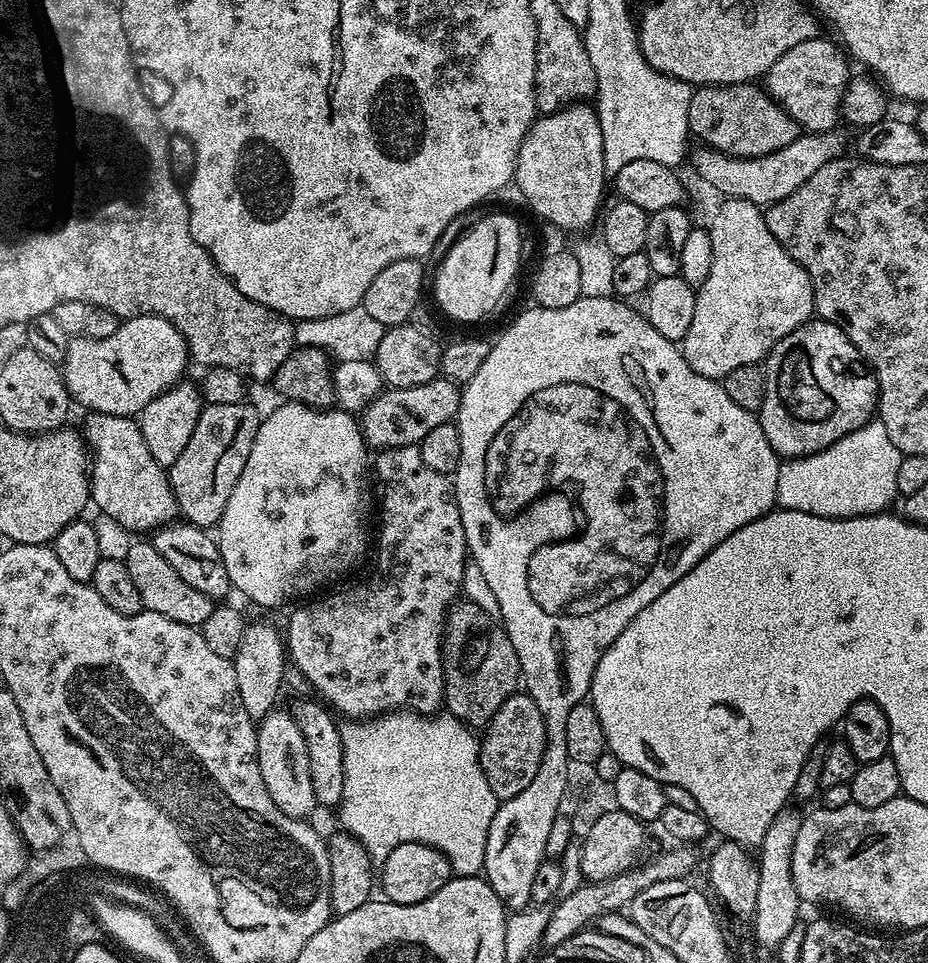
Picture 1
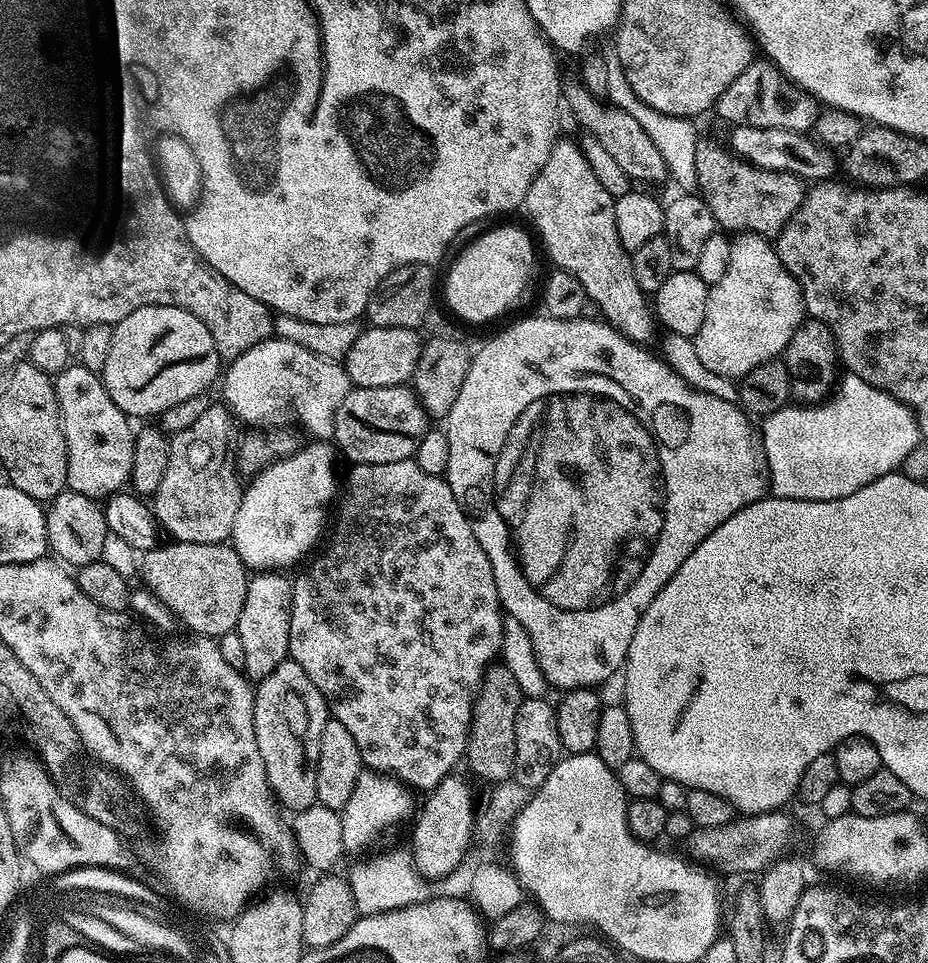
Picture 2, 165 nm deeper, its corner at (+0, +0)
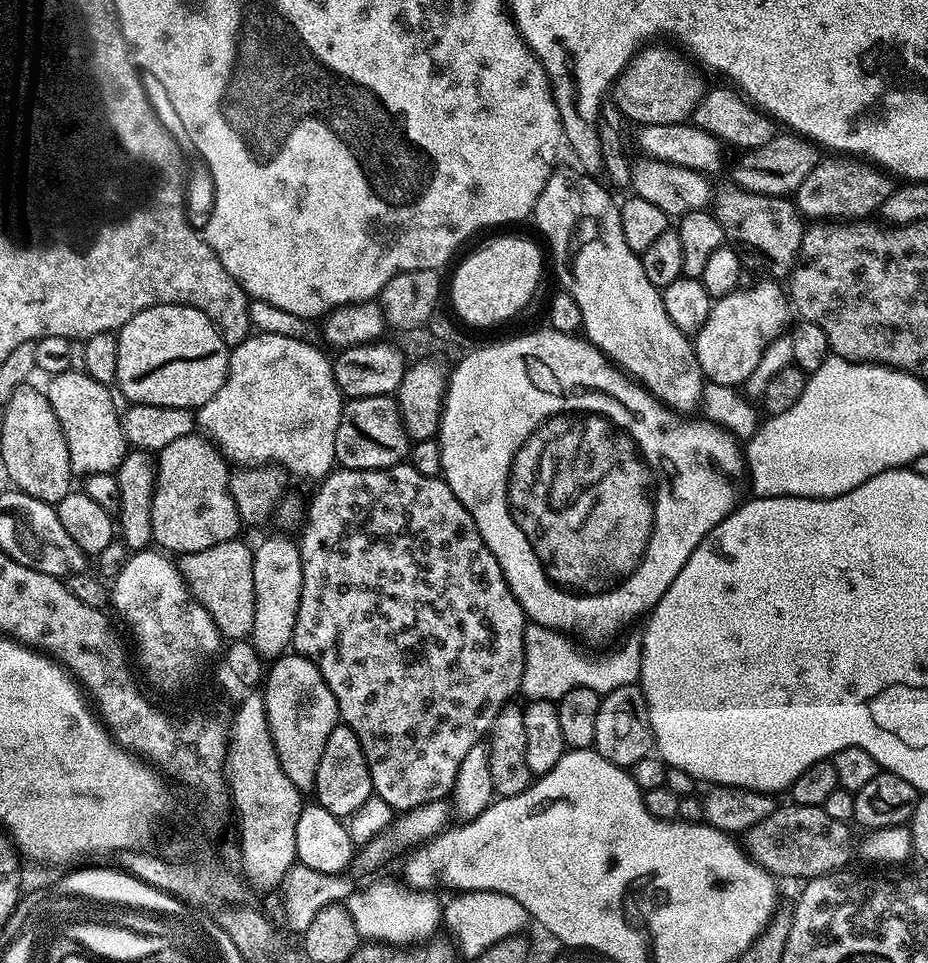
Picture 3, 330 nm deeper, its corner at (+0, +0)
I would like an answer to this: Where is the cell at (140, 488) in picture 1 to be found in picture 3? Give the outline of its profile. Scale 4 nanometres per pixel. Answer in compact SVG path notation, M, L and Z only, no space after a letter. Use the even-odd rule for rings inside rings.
M83 370L63 372L47 383L46 395L65 434L73 473L81 477L98 472L115 473L124 455L130 451L130 445L124 436L121 413L118 408L116 412L116 404L112 401L113 389L90 378Z

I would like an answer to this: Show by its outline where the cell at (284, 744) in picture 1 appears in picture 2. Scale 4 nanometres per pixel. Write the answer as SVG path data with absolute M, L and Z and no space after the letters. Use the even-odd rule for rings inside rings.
M287 658L264 680L255 685L254 691L254 738L258 742L258 754L262 754L262 766L266 766L266 778L272 787L272 795L289 813L306 810L316 803L318 790L318 758L322 746L322 730L330 718L328 702L322 690L310 682L306 670L298 662Z

